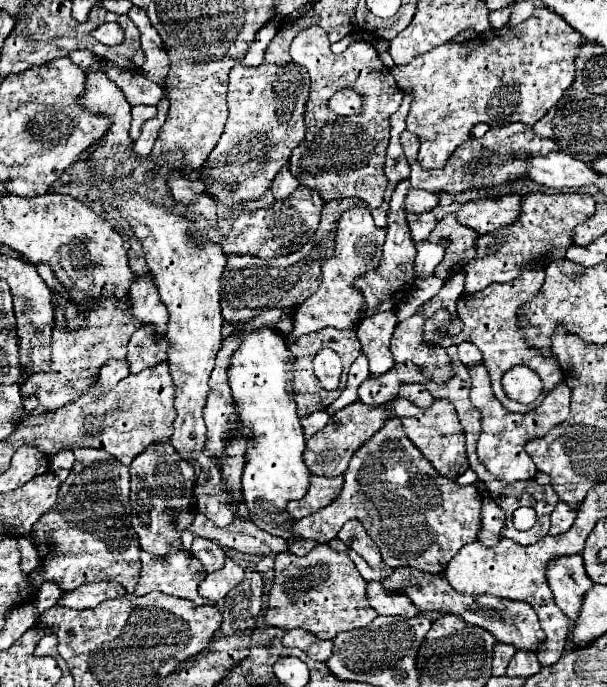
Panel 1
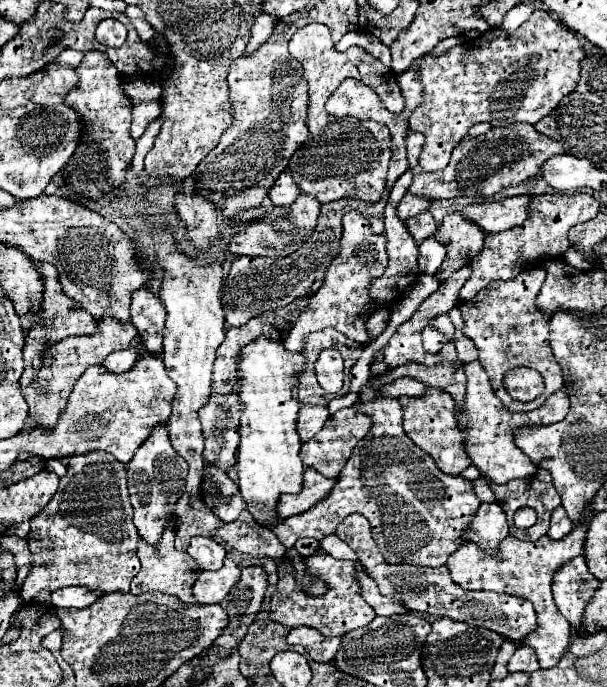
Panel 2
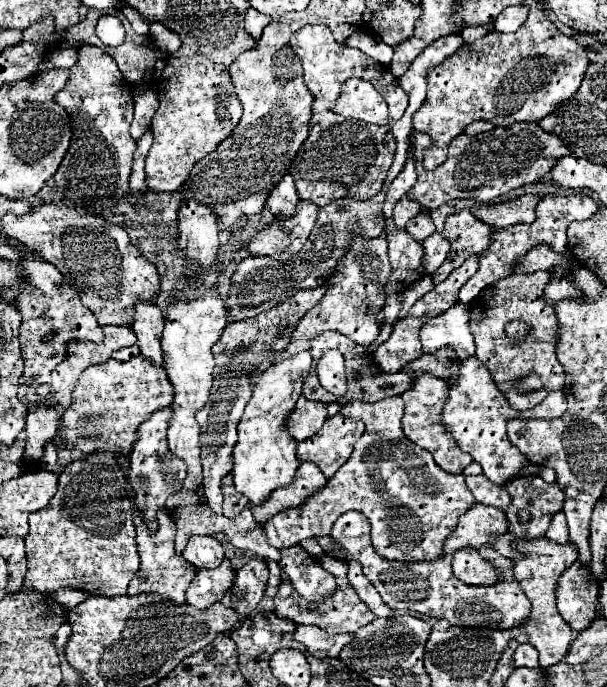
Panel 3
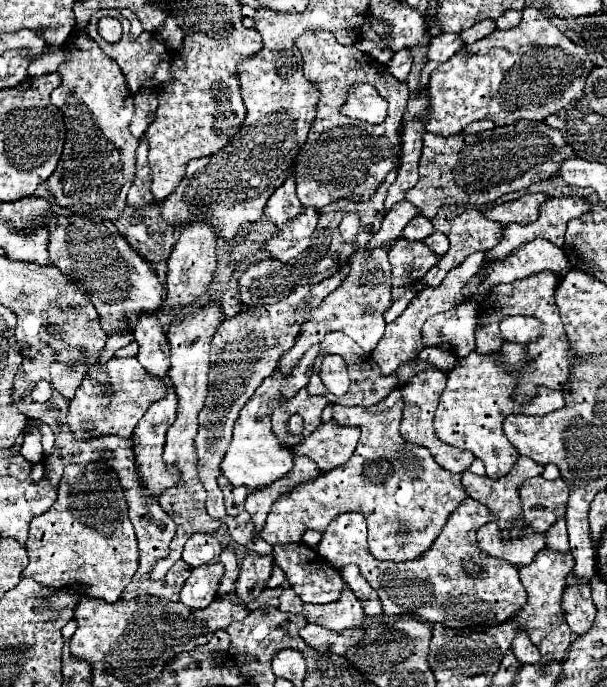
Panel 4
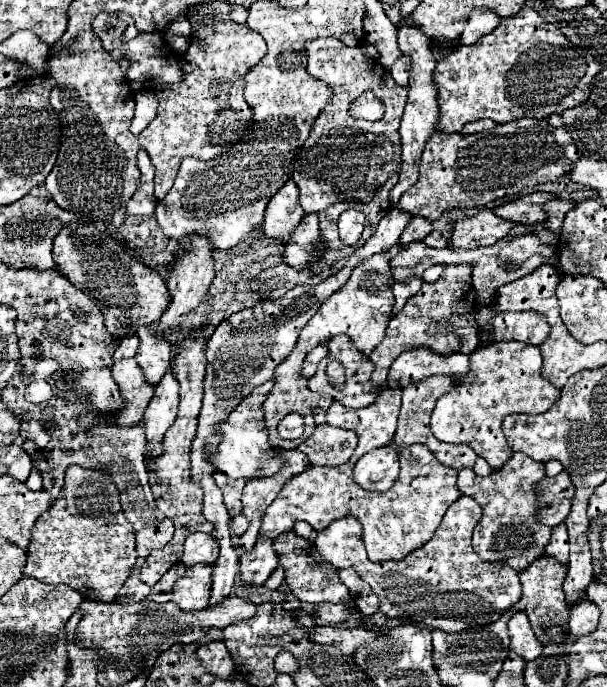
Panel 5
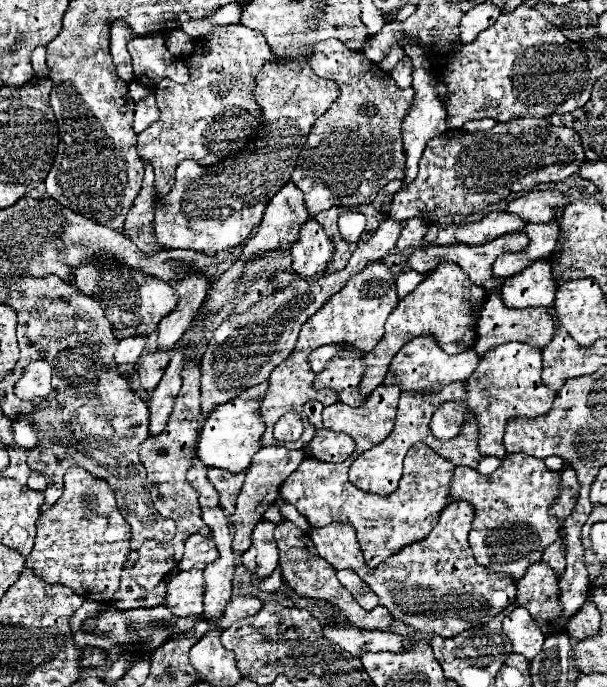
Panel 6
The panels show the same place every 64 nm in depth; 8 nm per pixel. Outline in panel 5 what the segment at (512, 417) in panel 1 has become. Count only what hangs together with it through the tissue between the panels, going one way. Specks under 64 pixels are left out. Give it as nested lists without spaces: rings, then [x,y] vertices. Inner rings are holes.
[[[492,342],[488,346],[480,346],[470,354],[470,374],[466,378],[452,378],[452,390],[438,398],[436,408],[432,412],[430,428],[432,434],[448,444],[468,444],[472,450],[484,458],[490,468],[496,472],[500,470],[512,456],[512,450],[506,446],[506,438],[502,432],[502,420],[508,414],[514,412],[524,412],[524,414],[544,414],[554,406],[554,402],[560,398],[560,390],[550,386],[540,376],[540,366],[542,366],[542,356],[536,346],[524,344],[524,342]]]

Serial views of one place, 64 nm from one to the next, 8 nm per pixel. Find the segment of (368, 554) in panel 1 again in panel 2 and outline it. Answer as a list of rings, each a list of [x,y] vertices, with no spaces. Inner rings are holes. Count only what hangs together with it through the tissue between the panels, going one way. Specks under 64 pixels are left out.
[[[360,514],[348,516],[338,526],[336,536],[344,540],[358,554],[368,574],[378,582],[380,594],[400,600],[408,610],[416,610],[422,614],[434,614],[434,616],[448,616],[452,620],[466,622],[470,626],[488,628],[496,634],[502,634],[508,640],[514,640],[516,644],[522,644],[526,634],[534,632],[534,626],[538,626],[532,602],[522,600],[518,596],[508,596],[508,594],[462,590],[458,584],[450,580],[450,572],[446,566],[424,568],[424,566],[410,566],[410,564],[392,564],[392,566],[386,564],[372,538],[369,522],[366,522],[366,518]]]

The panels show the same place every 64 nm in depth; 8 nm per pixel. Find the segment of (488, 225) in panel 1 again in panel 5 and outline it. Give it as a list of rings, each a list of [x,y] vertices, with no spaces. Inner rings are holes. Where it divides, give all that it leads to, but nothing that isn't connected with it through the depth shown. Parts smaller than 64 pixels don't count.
[[[532,192],[494,208],[494,214],[498,214],[500,218],[510,218],[510,222],[516,224],[540,224],[546,220],[546,212],[542,210],[542,206],[552,198],[556,196],[548,192]]]

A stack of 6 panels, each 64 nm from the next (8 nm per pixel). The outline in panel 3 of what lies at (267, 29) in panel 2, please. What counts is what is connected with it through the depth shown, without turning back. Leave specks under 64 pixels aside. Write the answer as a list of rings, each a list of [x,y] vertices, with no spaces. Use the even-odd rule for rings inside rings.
[[[250,8],[250,10],[246,12],[246,32],[252,34],[252,36],[258,40],[258,38],[262,36],[264,26],[268,26],[270,20],[272,20],[272,18],[266,18],[266,14],[260,14],[258,10]]]

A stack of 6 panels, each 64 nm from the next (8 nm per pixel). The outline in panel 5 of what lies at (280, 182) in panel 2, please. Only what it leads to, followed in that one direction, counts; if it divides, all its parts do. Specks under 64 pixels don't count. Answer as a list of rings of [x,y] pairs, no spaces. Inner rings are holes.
[[[288,180],[268,202],[264,214],[264,234],[280,242],[288,240],[292,230],[300,224],[304,210],[298,202],[298,186]]]

